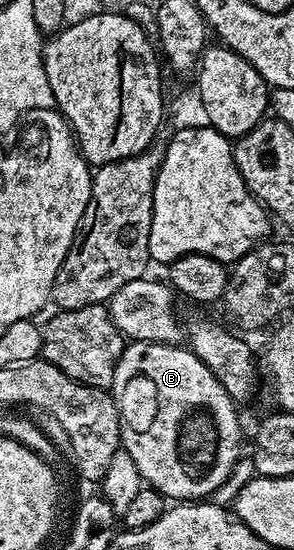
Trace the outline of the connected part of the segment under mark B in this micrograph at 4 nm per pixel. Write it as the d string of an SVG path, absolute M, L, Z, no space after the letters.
M127 342L122 348L122 356L114 370L112 394L114 404L118 407L120 437L122 438L121 450L126 451L128 457L132 457L132 465L136 465L138 478L147 488L154 488L170 501L202 501L207 497L213 496L214 491L224 485L240 458L240 452L238 452L238 415L234 412L236 404L233 399L228 397L224 385L220 385L220 381L216 381L216 377L212 377L210 370L194 356L193 351L185 346L171 345L169 343Z

